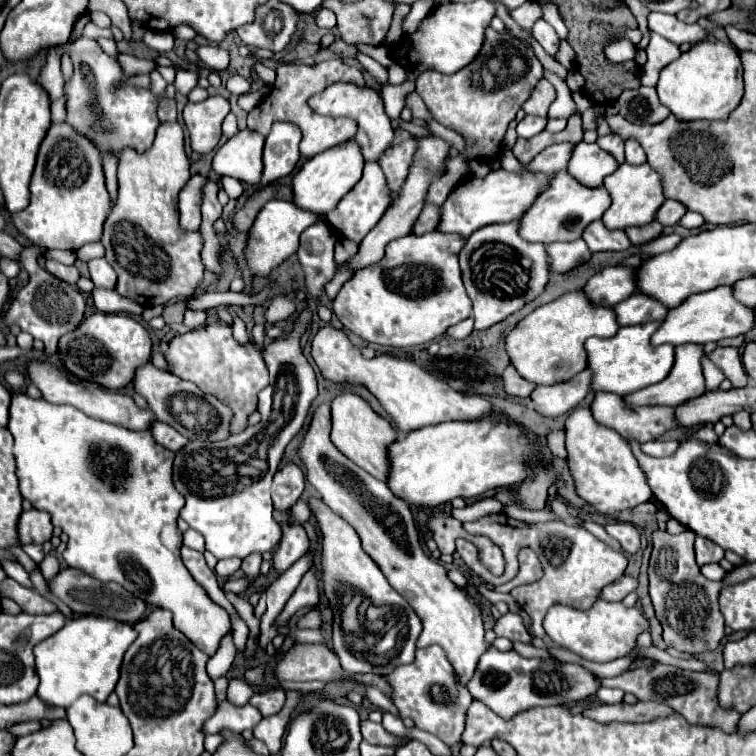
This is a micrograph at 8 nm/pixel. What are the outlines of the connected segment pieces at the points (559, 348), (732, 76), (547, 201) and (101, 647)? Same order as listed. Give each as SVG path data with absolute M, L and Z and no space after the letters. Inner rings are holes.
M573 290L535 308L527 318L523 318L507 334L507 354L525 380L535 384L559 384L587 368L587 338L609 338L615 336L617 330L617 314L611 306L593 304L583 290Z
M701 40L661 70L657 94L681 120L719 120L737 108L743 96L743 66L735 46L721 40Z
M561 170L551 178L547 190L536 198L533 208L529 208L529 212L525 212L525 216L521 218L521 238L543 244L577 240L581 238L581 232L585 230L587 224L603 216L609 204L611 196L603 186L597 188L583 186L579 180L569 176L567 170Z
M75 616L53 634L51 638L35 646L35 664L41 678L37 694L53 706L67 708L81 694L95 696L95 700L105 702L115 690L119 680L119 668L125 650L135 642L137 630L127 622L117 622L103 616Z

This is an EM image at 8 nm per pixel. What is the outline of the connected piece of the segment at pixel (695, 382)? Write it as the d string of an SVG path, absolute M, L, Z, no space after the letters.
M681 344L675 348L675 364L669 376L657 384L637 390L625 400L633 406L677 406L691 398L705 394L705 380L701 372L703 346L701 344Z

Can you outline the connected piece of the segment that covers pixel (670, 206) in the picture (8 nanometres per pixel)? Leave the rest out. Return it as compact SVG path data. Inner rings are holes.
M665 200L665 204L657 212L657 220L663 226L675 226L675 224L679 224L679 220L683 218L685 212L687 212L687 206L685 204L681 204L677 200Z

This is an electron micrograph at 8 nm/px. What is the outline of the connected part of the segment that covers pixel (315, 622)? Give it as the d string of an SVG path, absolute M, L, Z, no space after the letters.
M311 610L299 620L299 628L319 628L321 626L321 612Z

